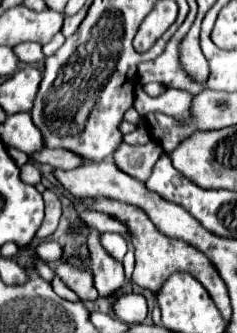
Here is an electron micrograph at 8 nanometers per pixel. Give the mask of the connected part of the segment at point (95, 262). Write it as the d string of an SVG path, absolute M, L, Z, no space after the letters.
M93 229L87 237L87 243L91 251L91 273L95 277L95 287L99 291L99 297L111 297L125 283L123 265L113 257L109 257L105 249L99 245L99 231Z

